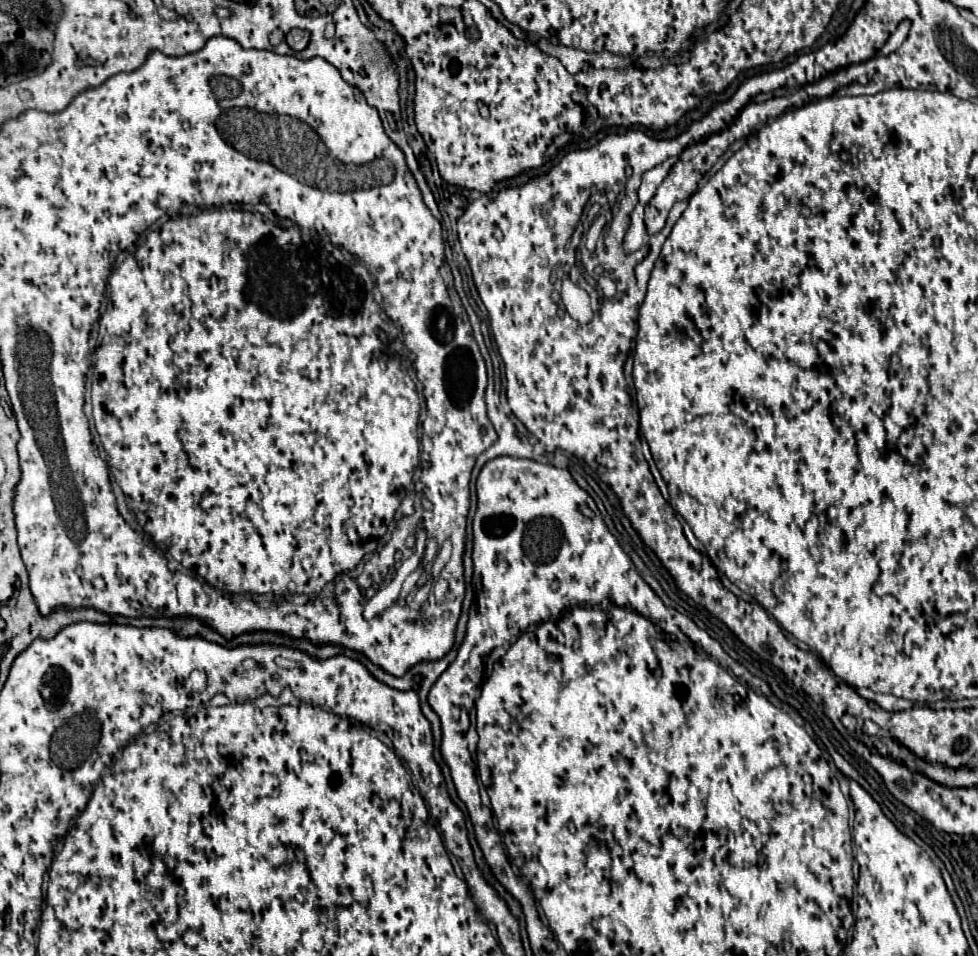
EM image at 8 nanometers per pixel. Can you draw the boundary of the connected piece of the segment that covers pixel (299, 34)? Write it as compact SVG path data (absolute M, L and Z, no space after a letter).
M292 29L290 33L286 33L286 43L294 51L302 51L310 43L310 31L306 31L306 29Z

